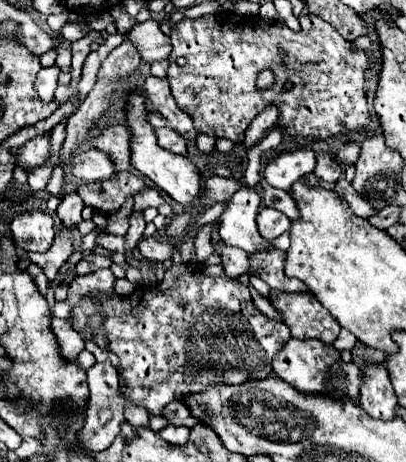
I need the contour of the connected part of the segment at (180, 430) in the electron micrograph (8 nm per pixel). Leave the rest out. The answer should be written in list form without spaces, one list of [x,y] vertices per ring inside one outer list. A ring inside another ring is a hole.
[[[167,425],[163,431],[159,431],[159,435],[171,443],[171,445],[183,445],[189,439],[189,427],[175,427],[175,425]]]

